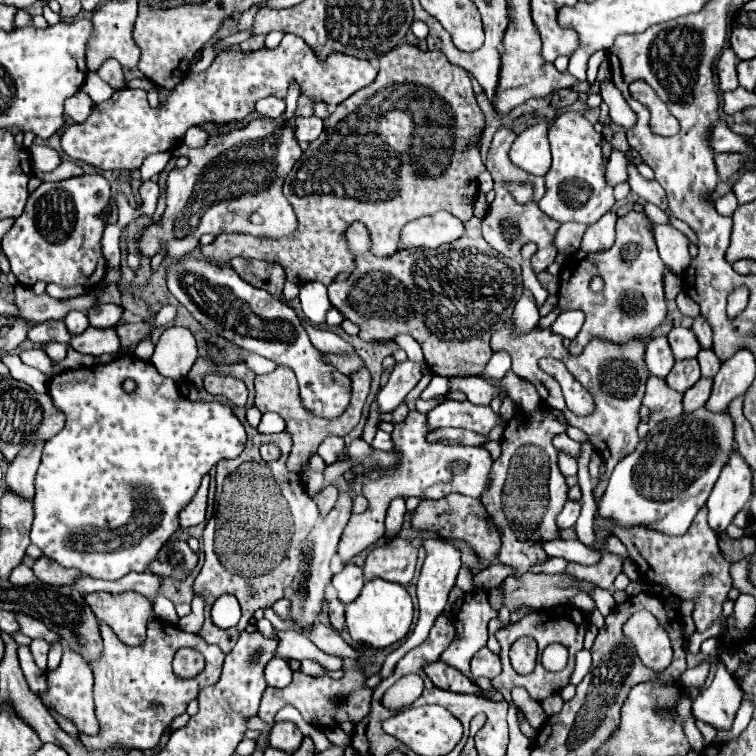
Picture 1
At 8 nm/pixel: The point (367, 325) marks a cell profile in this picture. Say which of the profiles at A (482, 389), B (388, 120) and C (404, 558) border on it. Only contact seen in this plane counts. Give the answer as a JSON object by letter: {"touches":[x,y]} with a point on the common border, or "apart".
{"A":{"touches":[466,376]},"B":{"touches":[369,245]},"C":"apart"}

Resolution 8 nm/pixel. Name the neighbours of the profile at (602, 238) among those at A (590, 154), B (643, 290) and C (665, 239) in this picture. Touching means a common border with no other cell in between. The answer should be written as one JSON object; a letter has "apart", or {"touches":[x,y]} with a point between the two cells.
{"A":{"touches":[600,216]},"B":{"touches":[603,249]},"C":"apart"}

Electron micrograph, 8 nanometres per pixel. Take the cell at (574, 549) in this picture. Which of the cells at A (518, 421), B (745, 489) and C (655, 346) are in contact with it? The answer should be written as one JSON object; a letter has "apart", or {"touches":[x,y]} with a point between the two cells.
{"A":{"touches":[543,547]},"B":"apart","C":"apart"}

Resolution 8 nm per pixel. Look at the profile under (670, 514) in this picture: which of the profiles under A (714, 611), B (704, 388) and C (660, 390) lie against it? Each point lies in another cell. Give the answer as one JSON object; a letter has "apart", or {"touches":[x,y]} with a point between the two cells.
{"A":{"touches":[659,531]},"B":{"touches":[694,410]},"C":{"touches":[667,418]}}

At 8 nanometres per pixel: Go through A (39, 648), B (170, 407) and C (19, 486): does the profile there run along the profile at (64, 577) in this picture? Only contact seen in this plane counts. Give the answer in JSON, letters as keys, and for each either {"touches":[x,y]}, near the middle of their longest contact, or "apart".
{"A":"apart","B":{"touches":[63,565]},"C":"apart"}

